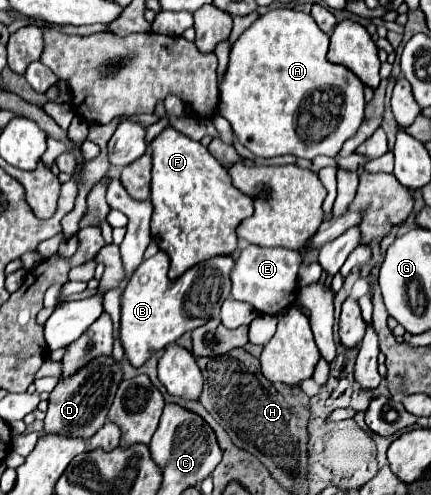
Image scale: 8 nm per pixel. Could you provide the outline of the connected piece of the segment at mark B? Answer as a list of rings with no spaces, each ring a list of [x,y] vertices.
[[[159,251],[143,261],[129,279],[121,297],[121,343],[131,365],[141,367],[153,353],[175,343],[185,331],[205,325],[209,319],[219,317],[223,301],[231,295],[231,269],[235,267],[233,255],[215,255],[187,269],[181,277],[169,279],[169,255]]]

